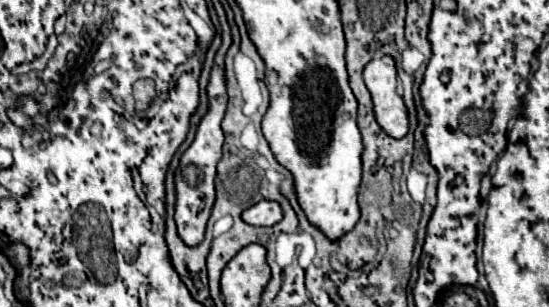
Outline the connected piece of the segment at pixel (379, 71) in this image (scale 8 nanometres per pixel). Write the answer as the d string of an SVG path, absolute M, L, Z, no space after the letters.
M378 55L364 67L364 81L372 93L374 113L380 127L400 139L408 133L408 109L404 99L396 93L398 73L396 61L390 55Z

